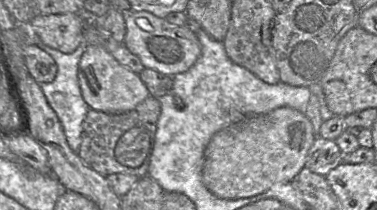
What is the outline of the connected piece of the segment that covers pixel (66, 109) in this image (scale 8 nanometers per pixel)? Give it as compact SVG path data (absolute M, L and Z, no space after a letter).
M30 22L19 23L19 30L23 31L23 48L25 45L34 44L47 52L57 64L57 74L54 80L49 83L39 83L39 85L48 104L54 110L58 119L60 120L69 146L75 153L78 153L81 144L83 121L88 110L90 109L81 95L78 81L78 65L85 47L87 47L89 44L87 44L85 40L82 40L74 52L62 53L52 47L43 44L31 26Z

